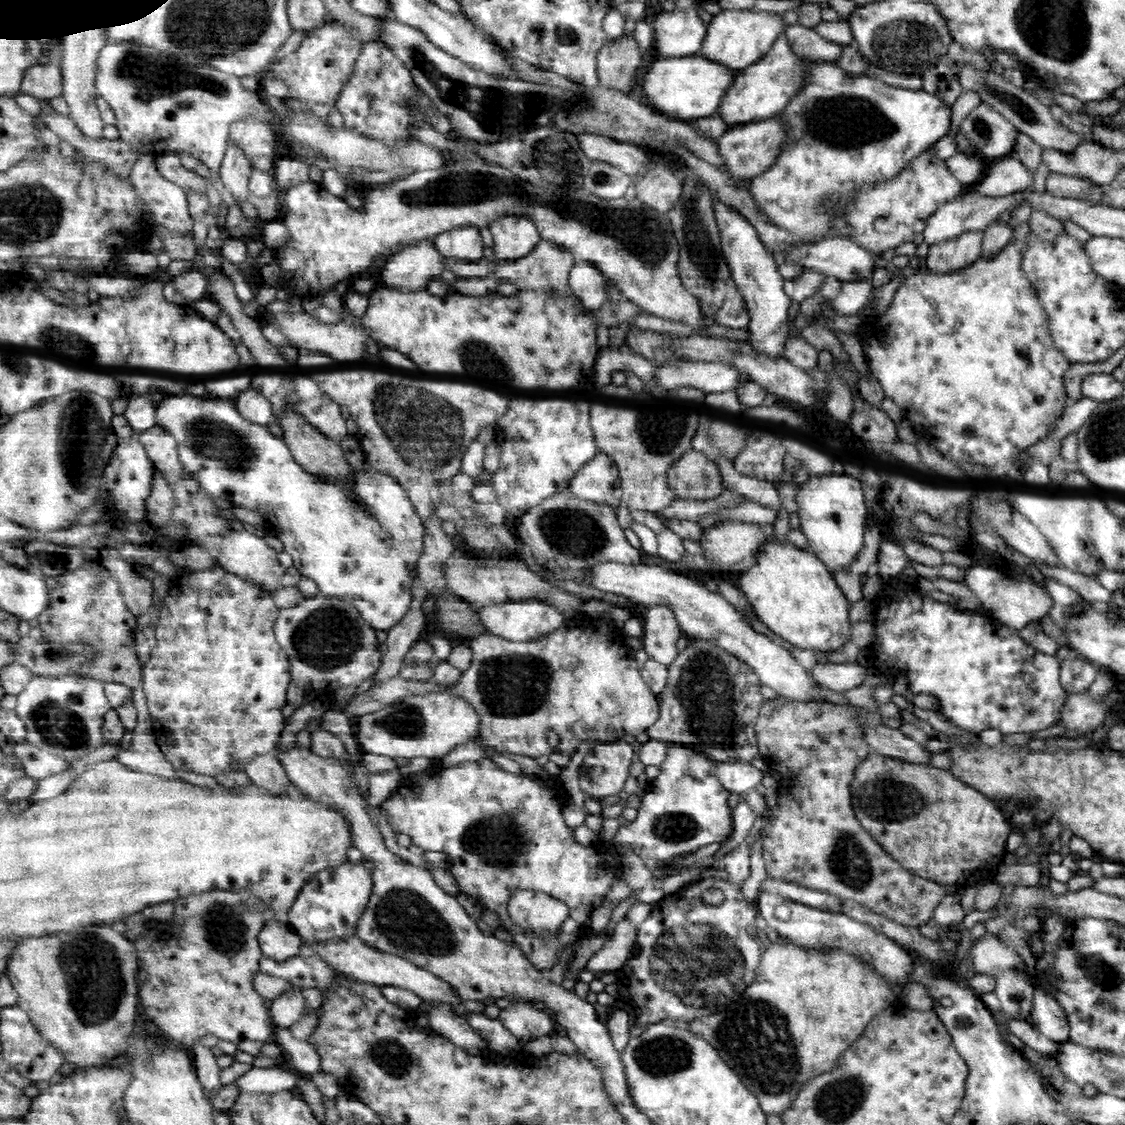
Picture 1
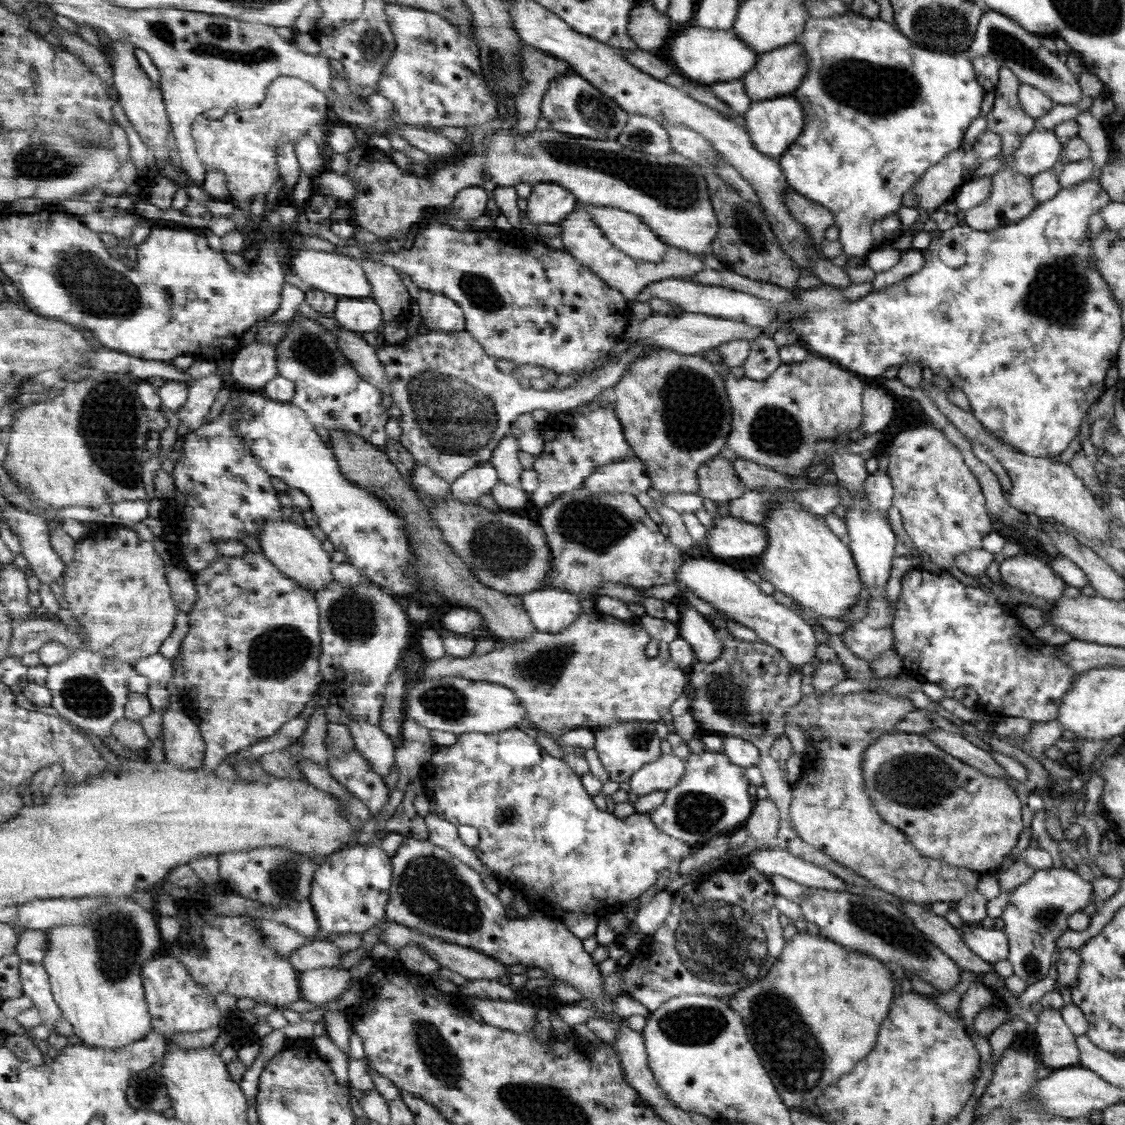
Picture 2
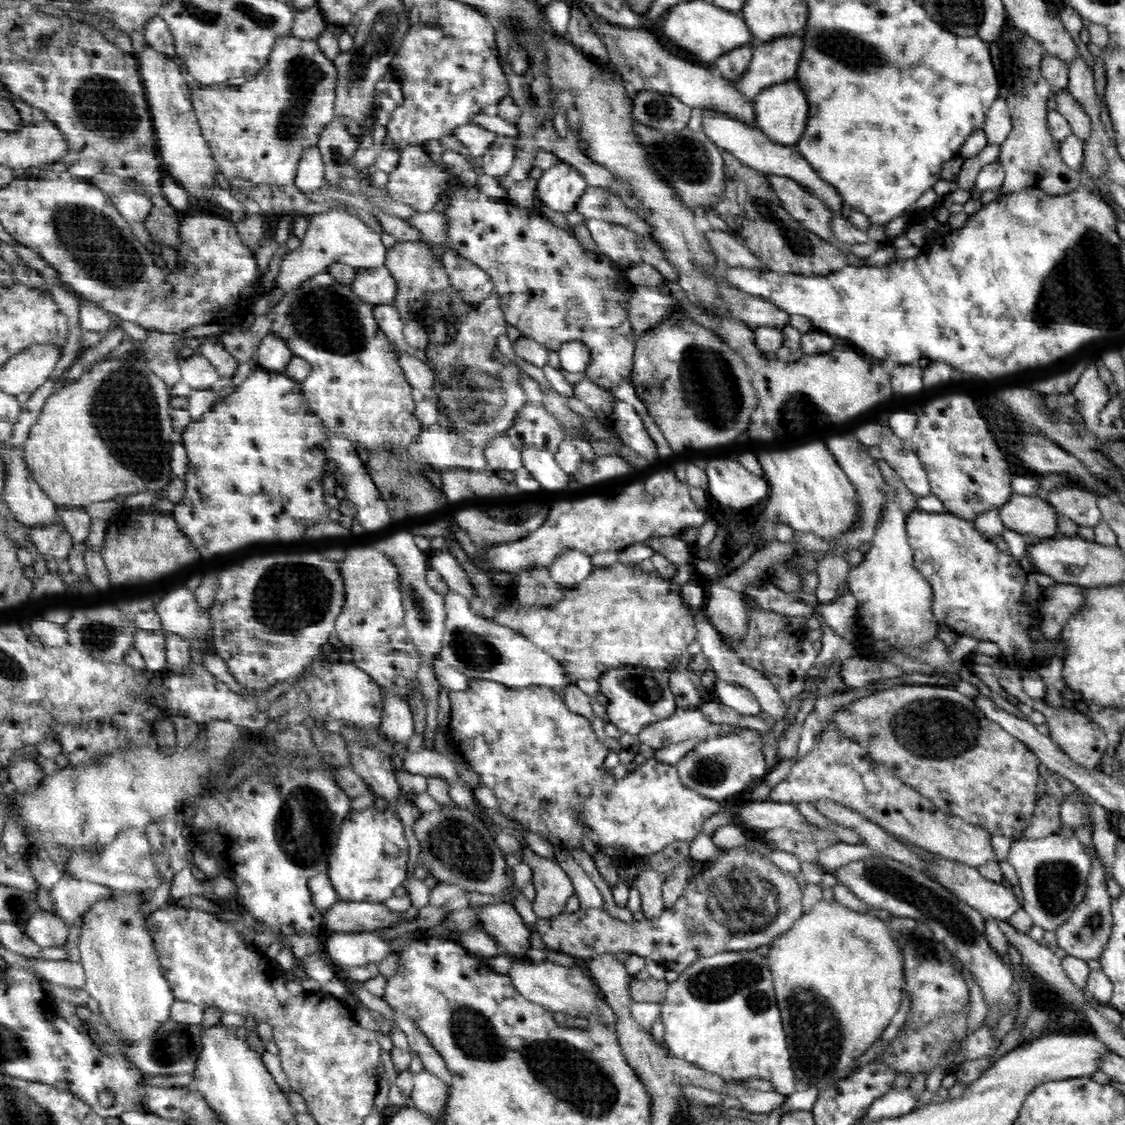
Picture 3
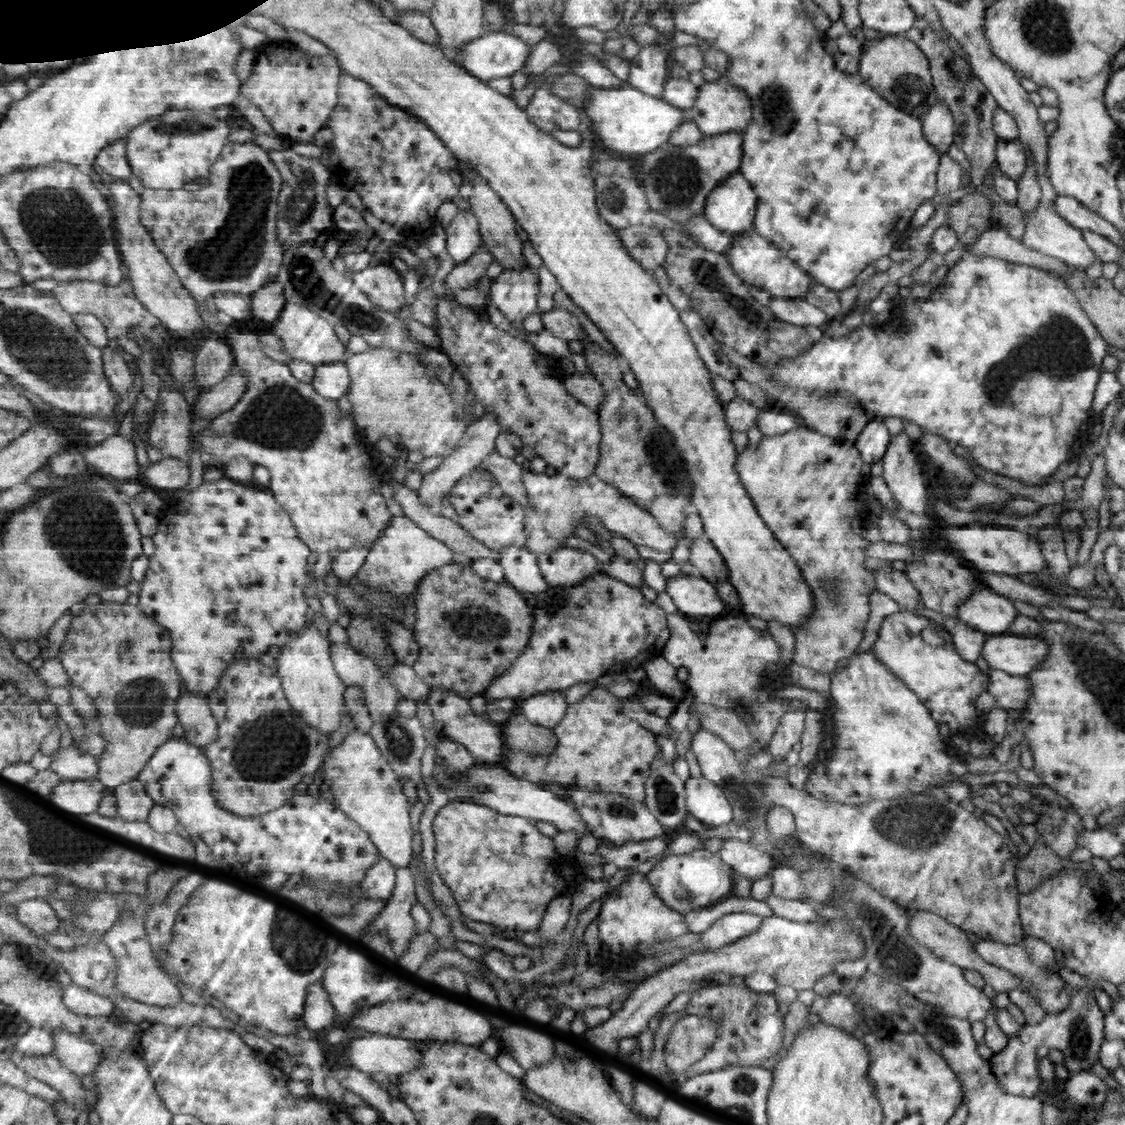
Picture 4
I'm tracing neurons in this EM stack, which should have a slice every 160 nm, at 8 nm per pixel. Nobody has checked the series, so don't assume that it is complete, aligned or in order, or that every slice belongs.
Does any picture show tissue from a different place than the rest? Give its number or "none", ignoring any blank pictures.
none

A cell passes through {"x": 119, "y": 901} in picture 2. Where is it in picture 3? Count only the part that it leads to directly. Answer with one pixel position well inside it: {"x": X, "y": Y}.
{"x": 124, "y": 975}

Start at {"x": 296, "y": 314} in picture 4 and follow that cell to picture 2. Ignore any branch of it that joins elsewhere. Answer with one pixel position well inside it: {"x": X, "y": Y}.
{"x": 335, "y": 273}

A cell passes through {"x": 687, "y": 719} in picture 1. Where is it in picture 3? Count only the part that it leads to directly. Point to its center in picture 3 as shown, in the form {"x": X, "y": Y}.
{"x": 778, "y": 647}

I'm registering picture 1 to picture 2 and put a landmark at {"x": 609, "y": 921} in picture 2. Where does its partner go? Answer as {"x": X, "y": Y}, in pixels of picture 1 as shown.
{"x": 586, "y": 945}

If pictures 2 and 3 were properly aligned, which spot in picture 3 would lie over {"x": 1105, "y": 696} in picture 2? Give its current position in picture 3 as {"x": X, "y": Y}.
{"x": 1123, "y": 649}

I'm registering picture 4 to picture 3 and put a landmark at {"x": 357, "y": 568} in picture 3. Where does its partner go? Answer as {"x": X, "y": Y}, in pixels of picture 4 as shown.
{"x": 336, "y": 710}

